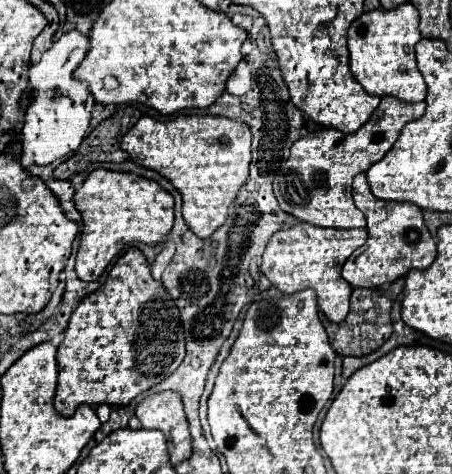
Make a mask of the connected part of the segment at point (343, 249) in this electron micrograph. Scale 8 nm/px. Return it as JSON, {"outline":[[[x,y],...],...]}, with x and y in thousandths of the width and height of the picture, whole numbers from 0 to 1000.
{"outline":[[[655,473],[611,489],[580,540],[584,582],[628,620],[650,620],[690,608],[704,620],[704,646],[730,679],[752,679],[770,662],[779,603],[752,582],[765,544],[810,511],[810,485],[743,485],[704,481],[690,473]]]}

